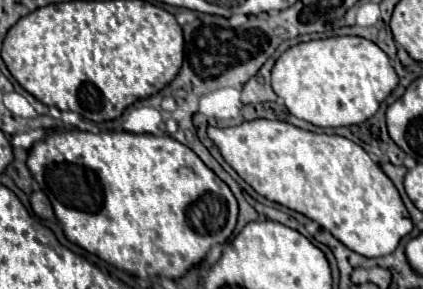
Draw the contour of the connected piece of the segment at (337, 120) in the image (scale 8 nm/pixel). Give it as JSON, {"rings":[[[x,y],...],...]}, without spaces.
{"rings":[[[351,35],[351,37],[315,39],[289,47],[275,61],[271,69],[271,81],[273,81],[273,91],[283,99],[291,115],[319,127],[347,127],[347,125],[359,125],[369,117],[373,117],[381,101],[397,87],[399,77],[391,67],[387,53],[381,47],[377,47],[369,39]]]}

